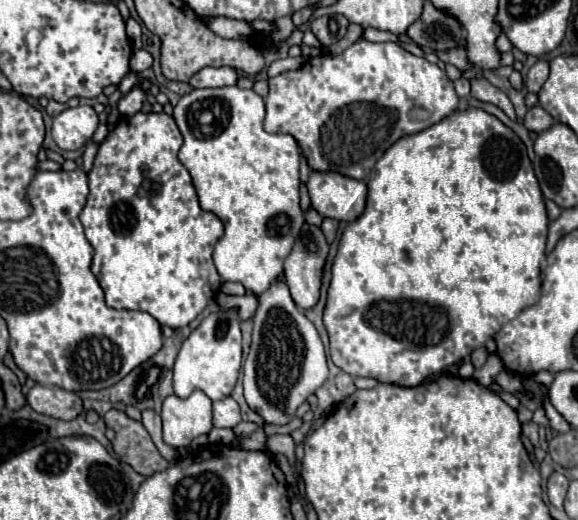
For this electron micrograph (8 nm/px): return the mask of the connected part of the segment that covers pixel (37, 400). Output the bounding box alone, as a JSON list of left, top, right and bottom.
[25,384,83,420]

